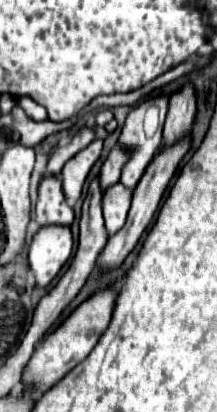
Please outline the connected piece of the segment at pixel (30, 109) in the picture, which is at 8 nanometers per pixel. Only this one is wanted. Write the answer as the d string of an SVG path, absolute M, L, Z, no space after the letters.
M21 96L21 98L17 98L17 104L25 110L25 114L29 116L29 118L33 118L33 120L45 120L47 118L47 112L43 110L43 106L39 106L33 98L29 98L29 96Z

